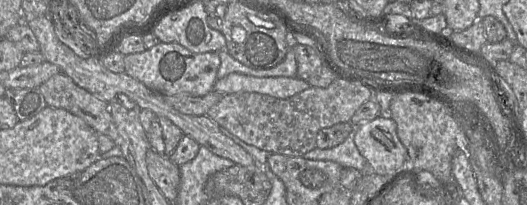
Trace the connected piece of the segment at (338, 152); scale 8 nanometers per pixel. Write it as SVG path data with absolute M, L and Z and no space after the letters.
M353 125L353 130L349 136L338 146L328 149L315 148L304 154L303 157L309 160L333 161L341 165L342 168L353 168L359 170L363 175L373 173L369 168L368 162L360 154L354 143L357 129L358 126Z

